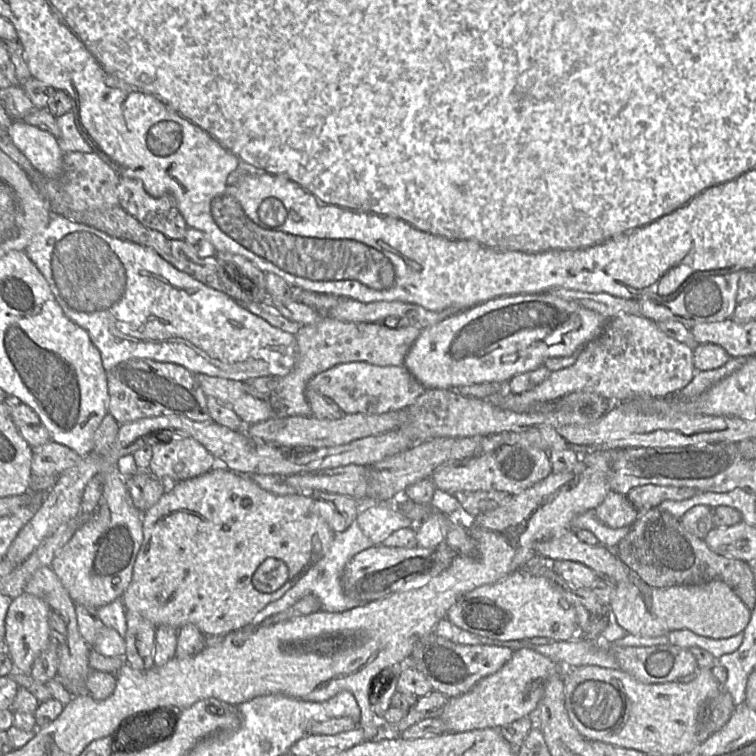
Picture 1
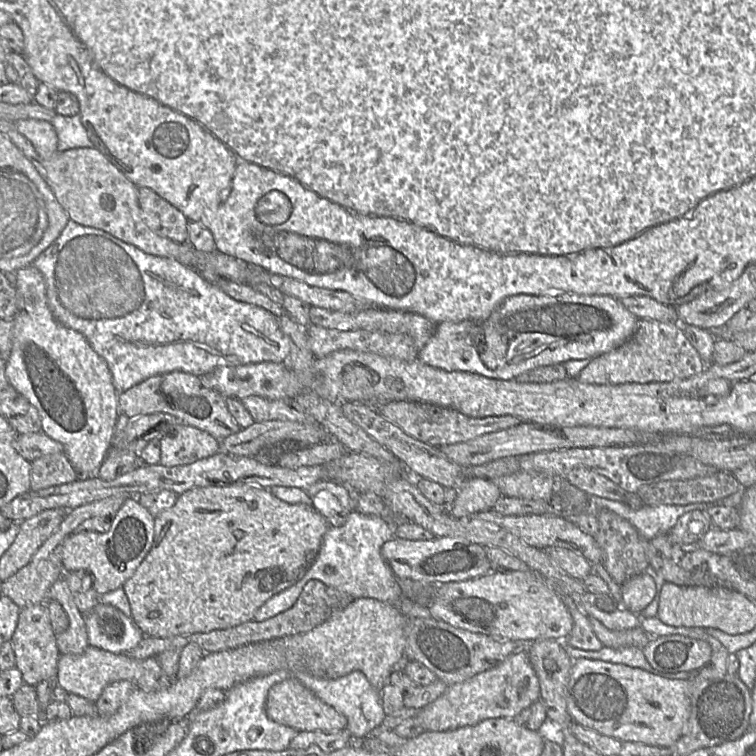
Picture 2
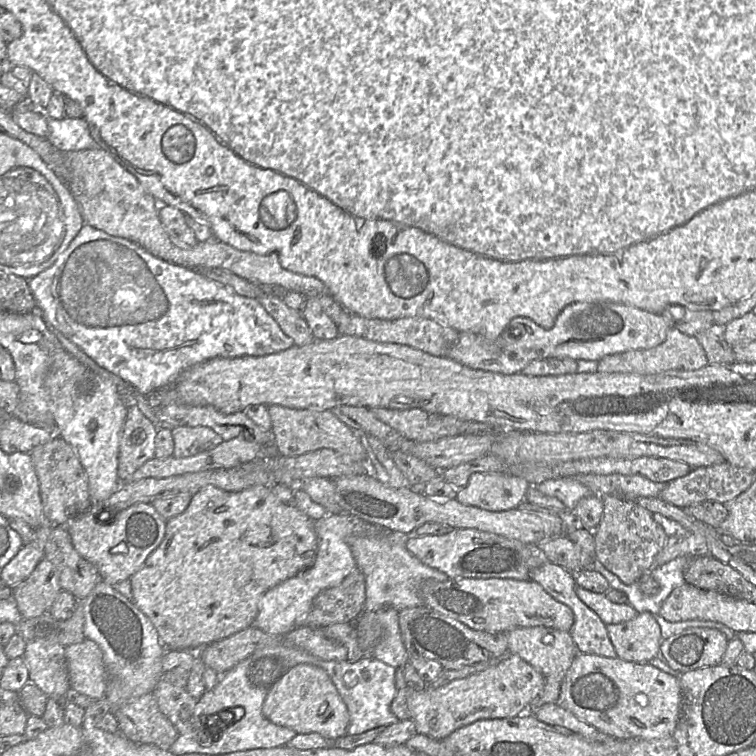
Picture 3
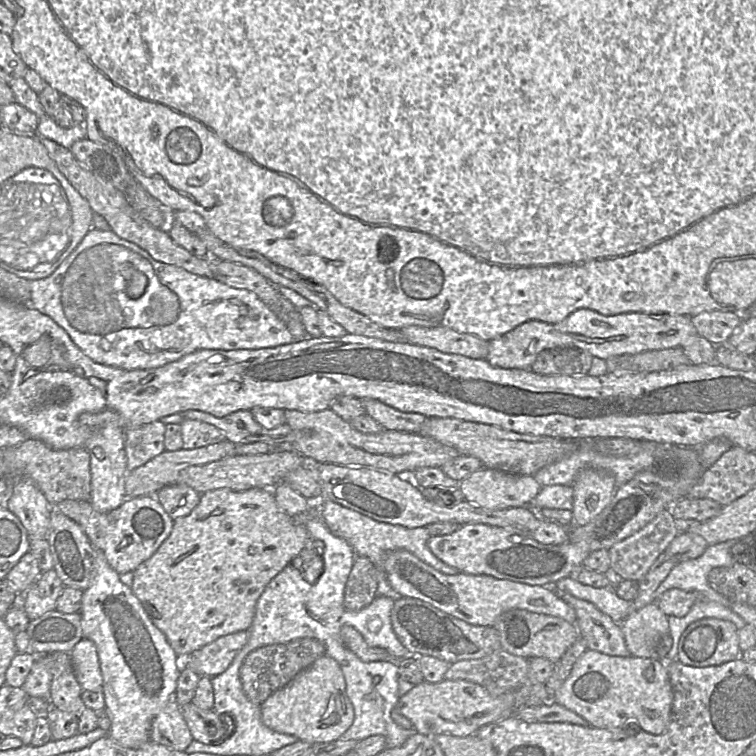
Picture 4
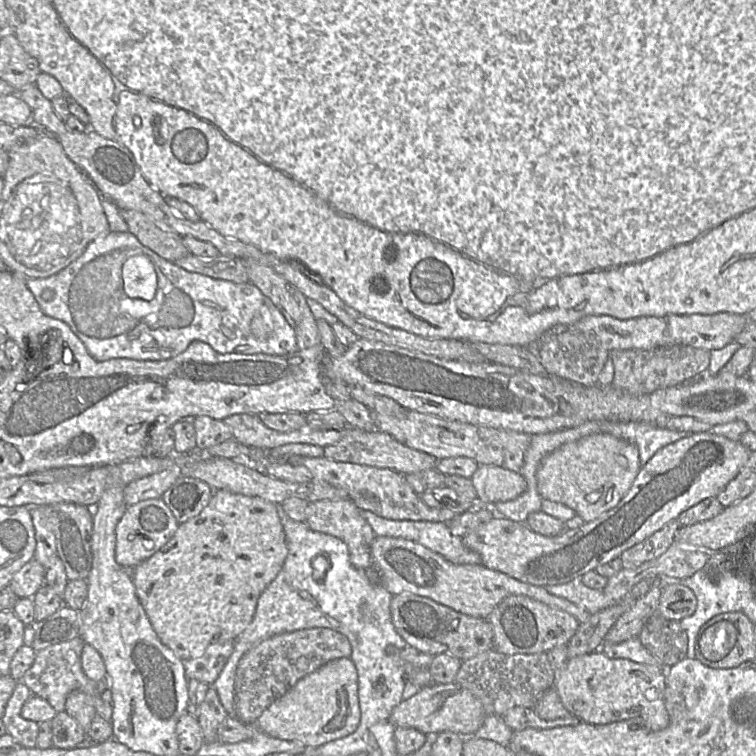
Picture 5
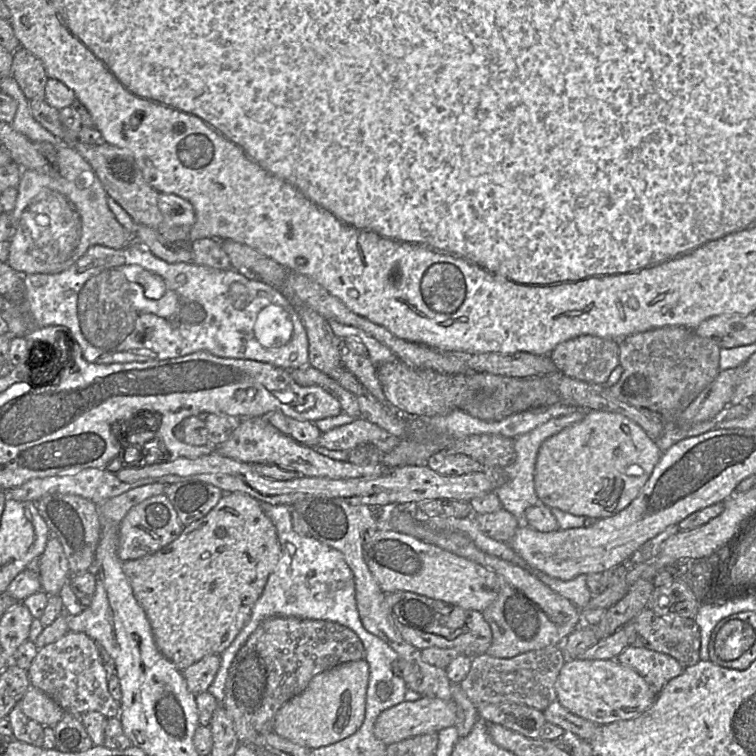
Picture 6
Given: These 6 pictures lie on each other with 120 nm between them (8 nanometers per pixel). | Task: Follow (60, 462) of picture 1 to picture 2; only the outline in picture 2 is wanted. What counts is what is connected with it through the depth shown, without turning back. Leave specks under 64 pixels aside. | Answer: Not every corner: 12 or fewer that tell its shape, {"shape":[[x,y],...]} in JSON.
{"shape":[[43,431],[17,434],[14,448],[30,463],[64,452]]}

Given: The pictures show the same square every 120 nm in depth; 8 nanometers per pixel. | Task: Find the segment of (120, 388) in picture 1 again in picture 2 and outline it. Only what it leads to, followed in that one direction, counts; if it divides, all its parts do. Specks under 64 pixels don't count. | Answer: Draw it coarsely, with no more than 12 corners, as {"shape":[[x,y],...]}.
{"shape":[[181,371],[118,394],[129,418],[169,414],[218,441],[241,429],[222,395]]}

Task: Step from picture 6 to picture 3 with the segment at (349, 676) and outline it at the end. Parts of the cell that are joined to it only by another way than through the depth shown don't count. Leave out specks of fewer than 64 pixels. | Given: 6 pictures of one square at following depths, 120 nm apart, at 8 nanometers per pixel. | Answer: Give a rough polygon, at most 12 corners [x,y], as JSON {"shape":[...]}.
{"shape":[[299,664],[269,688],[270,722],[296,734],[347,735],[328,673]]}

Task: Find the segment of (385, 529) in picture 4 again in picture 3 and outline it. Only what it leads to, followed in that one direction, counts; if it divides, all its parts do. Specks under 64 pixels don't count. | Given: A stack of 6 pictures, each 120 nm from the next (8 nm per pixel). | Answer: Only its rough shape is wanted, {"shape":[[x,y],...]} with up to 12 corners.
{"shape":[[352,534],[365,610],[423,605],[422,581],[447,575],[406,548],[409,535]]}

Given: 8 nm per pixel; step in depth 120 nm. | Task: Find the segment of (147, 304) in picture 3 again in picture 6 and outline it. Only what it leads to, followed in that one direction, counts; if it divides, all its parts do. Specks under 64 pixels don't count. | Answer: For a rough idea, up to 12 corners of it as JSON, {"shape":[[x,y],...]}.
{"shape":[[137,240],[24,275],[37,327],[112,364],[204,350],[289,371],[280,291]]}

